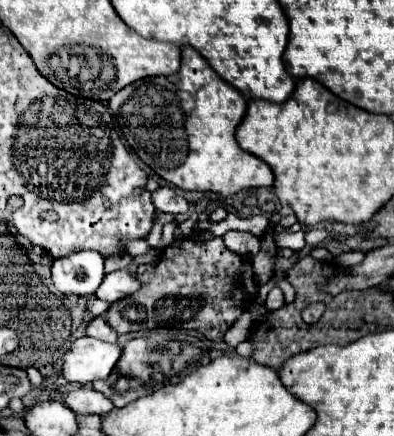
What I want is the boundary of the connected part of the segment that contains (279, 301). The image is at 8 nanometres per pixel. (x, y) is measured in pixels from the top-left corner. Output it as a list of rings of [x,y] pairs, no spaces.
[[[274,287],[267,297],[265,307],[268,311],[274,311],[274,309],[280,309],[284,305],[284,293],[280,287]]]

